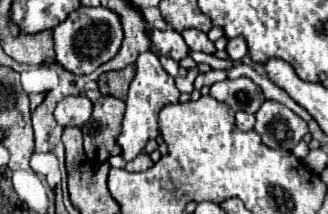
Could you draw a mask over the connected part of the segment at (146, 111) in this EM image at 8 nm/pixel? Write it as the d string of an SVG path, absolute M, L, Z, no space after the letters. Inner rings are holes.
M152 50L142 52L136 60L136 76L130 84L130 92L126 98L126 114L122 120L122 134L118 138L118 144L122 148L122 158L126 162L134 160L144 150L146 142L160 134L158 114L166 104L176 104L178 96L180 96L180 92L174 86L174 78L162 68L158 56Z

